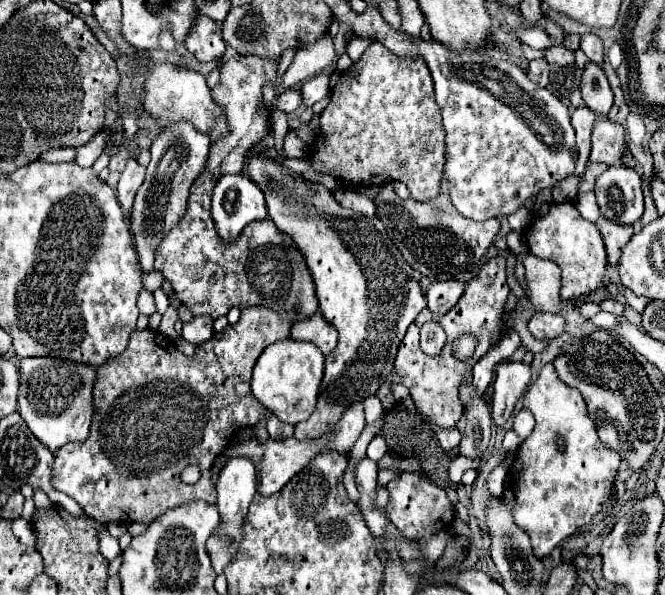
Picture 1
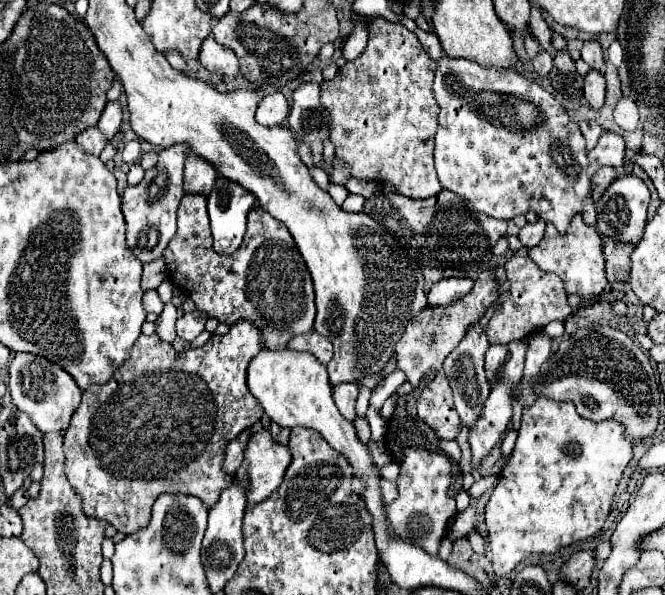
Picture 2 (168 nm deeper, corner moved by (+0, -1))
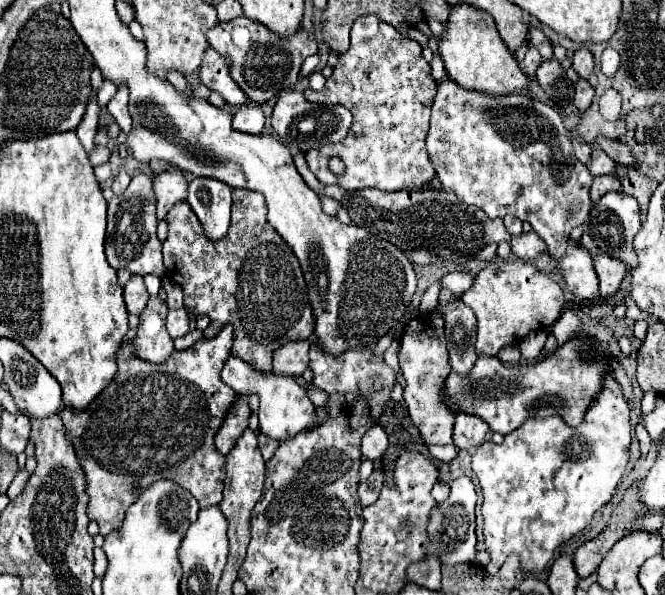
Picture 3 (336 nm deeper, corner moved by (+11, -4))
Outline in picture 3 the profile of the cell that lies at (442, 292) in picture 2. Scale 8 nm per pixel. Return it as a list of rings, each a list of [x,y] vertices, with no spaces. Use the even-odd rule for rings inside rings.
[[[456,271],[456,273],[448,273],[442,277],[442,285],[448,287],[458,297],[472,287],[472,281],[474,281],[474,275],[466,273],[466,271]]]

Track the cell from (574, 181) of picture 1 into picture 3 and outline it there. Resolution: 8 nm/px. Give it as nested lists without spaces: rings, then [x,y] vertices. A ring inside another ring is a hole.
[[[594,147],[592,151],[592,163],[590,163],[590,173],[596,175],[612,175],[614,173],[614,159],[610,159],[600,147]]]

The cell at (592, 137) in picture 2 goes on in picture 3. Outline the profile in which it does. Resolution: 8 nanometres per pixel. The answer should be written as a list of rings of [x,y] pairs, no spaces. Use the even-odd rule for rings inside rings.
[[[574,139],[572,143],[574,143],[574,153],[576,153],[576,157],[578,157],[584,165],[588,165],[588,161],[590,161],[590,153],[592,153],[592,147],[590,147],[588,143],[584,143],[582,139]]]

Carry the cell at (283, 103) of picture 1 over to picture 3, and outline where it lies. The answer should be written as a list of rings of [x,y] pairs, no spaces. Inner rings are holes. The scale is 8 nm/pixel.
[[[256,103],[242,105],[232,119],[232,129],[244,131],[250,135],[258,135],[262,127],[264,127],[264,113],[262,113],[262,107]]]

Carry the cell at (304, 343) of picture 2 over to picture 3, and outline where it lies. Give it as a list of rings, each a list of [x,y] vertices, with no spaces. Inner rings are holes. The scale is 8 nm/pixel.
[[[288,341],[274,353],[274,373],[302,375],[308,367],[310,341]]]

